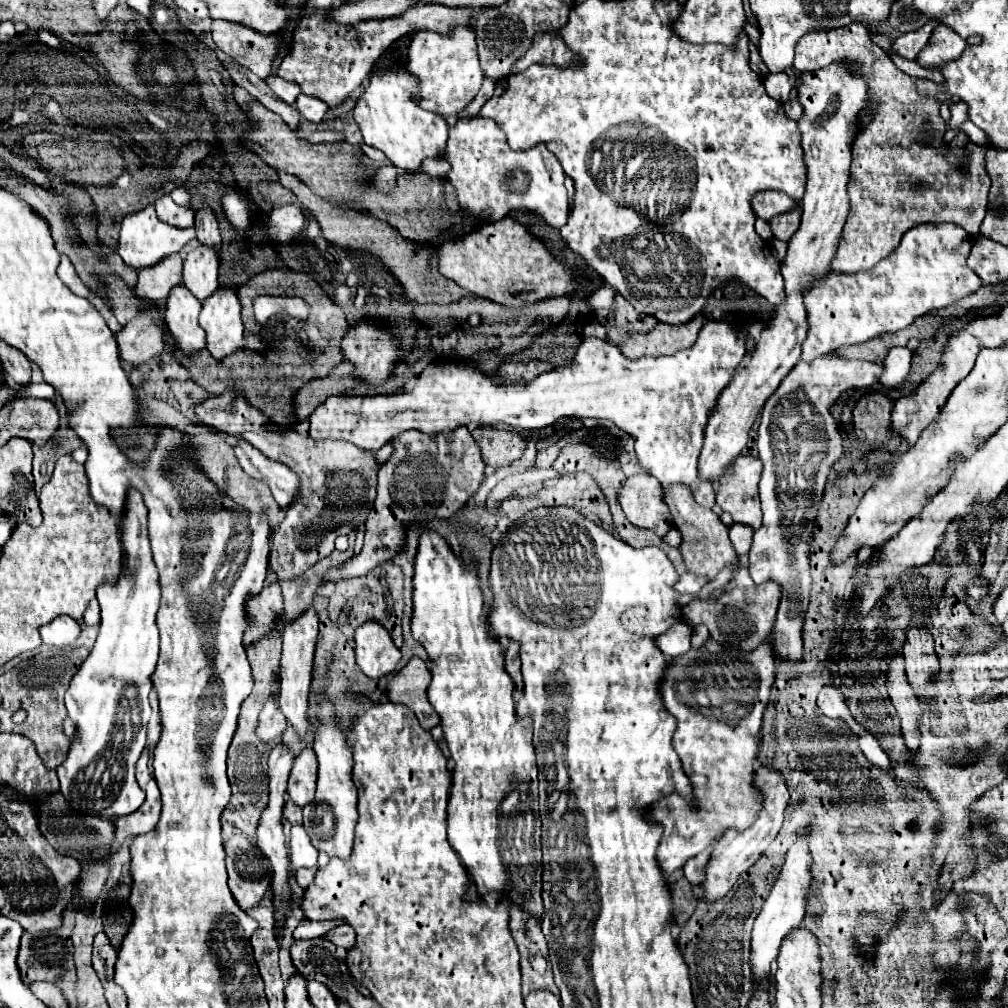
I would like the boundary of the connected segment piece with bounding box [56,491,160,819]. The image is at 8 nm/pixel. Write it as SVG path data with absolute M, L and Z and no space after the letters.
M130 491L128 495L126 517L124 517L124 523L120 523L120 539L126 553L128 571L120 575L116 585L104 583L102 587L98 587L98 603L100 603L100 617L102 617L100 633L94 643L94 649L90 651L88 659L80 665L78 673L72 677L70 687L66 691L64 703L66 703L68 719L76 725L76 735L70 741L70 749L64 763L56 767L60 785L62 785L62 795L70 803L70 807L80 811L82 815L100 817L100 819L110 819L112 815L128 815L144 803L144 791L138 787L134 771L142 755L142 749L146 747L146 725L150 719L150 703L148 703L148 695L152 689L150 675L156 669L158 643L160 643L158 627L156 627L160 587L158 587L158 573L152 561L150 541L146 531L146 507L142 503L140 493L136 491Z

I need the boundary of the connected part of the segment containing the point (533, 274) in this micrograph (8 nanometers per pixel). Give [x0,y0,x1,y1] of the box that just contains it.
[436,217,580,307]

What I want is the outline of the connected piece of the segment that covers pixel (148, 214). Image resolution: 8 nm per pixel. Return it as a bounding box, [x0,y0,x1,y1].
[118,205,194,269]

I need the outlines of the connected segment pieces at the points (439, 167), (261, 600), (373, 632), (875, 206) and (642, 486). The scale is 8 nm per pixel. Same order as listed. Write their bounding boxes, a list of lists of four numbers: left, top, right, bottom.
[[422,157,450,179],[244,579,282,643],[354,621,400,679],[793,23,990,273],[618,474,673,537]]

